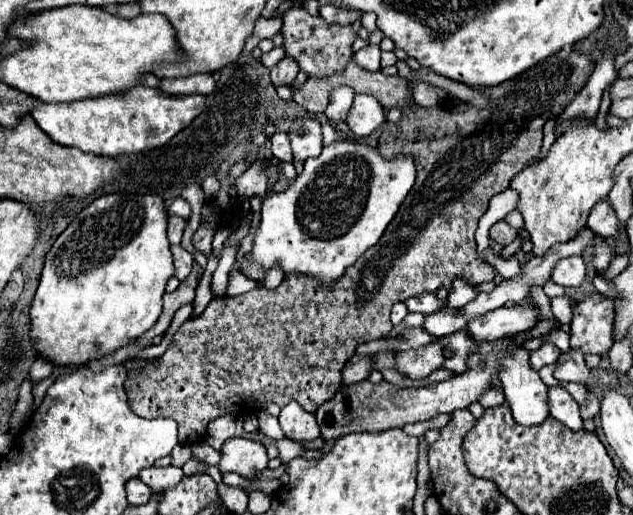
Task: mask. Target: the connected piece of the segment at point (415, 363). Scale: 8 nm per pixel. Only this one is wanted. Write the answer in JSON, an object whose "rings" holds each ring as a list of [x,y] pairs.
{"rings":[[[429,343],[419,349],[399,351],[395,355],[395,371],[409,377],[411,381],[423,381],[433,371],[441,369],[445,359],[443,347],[439,343]]]}

